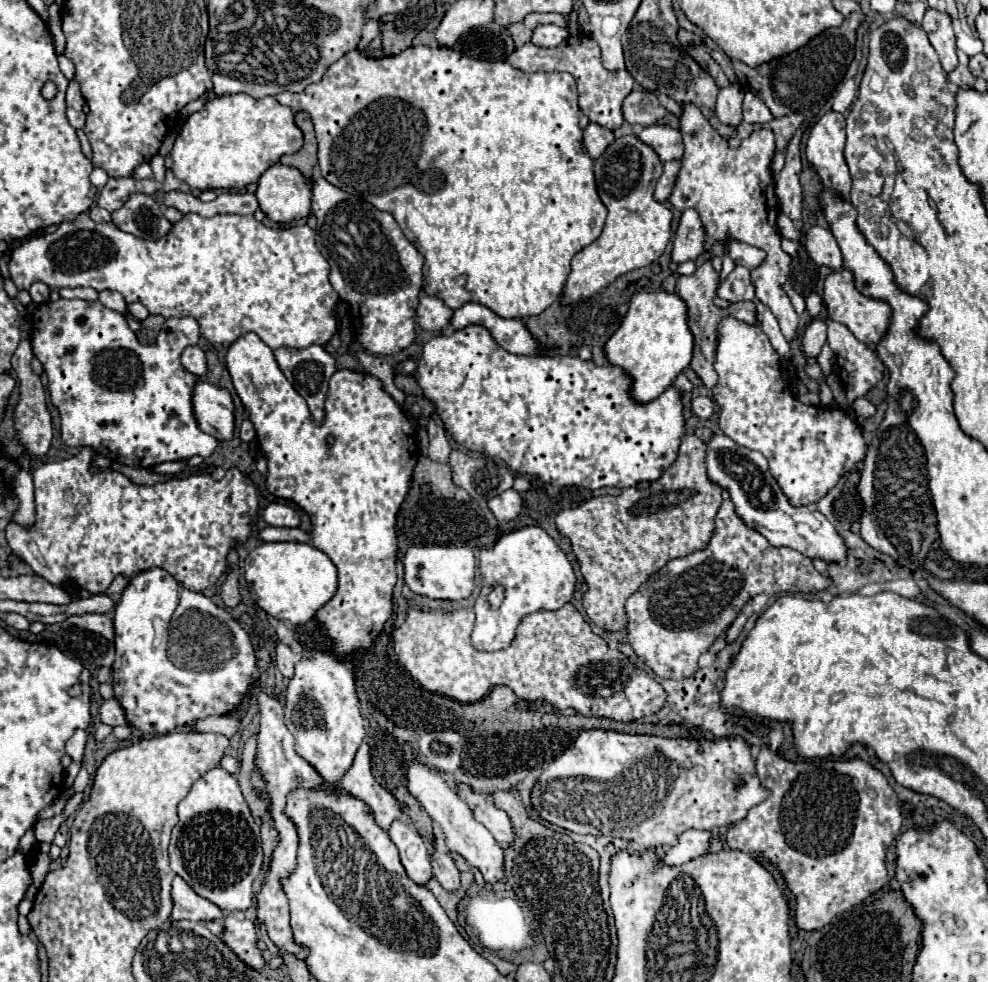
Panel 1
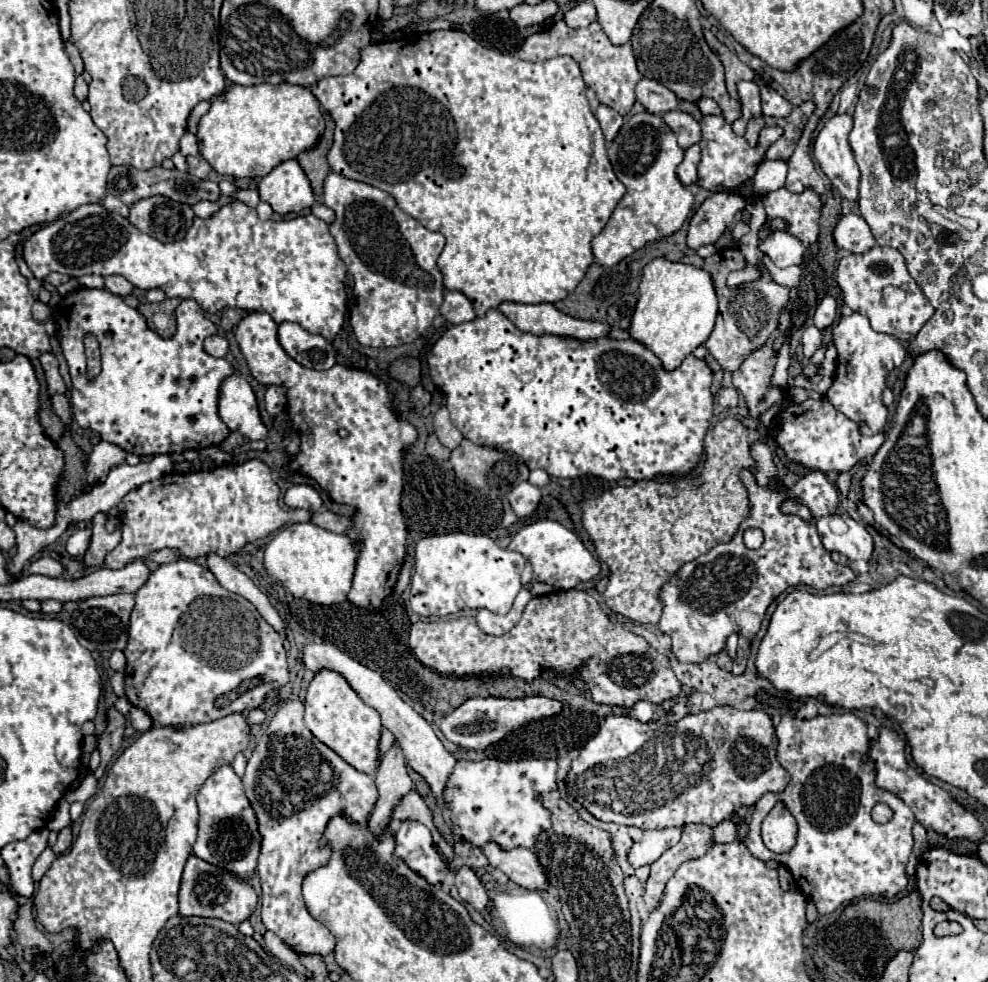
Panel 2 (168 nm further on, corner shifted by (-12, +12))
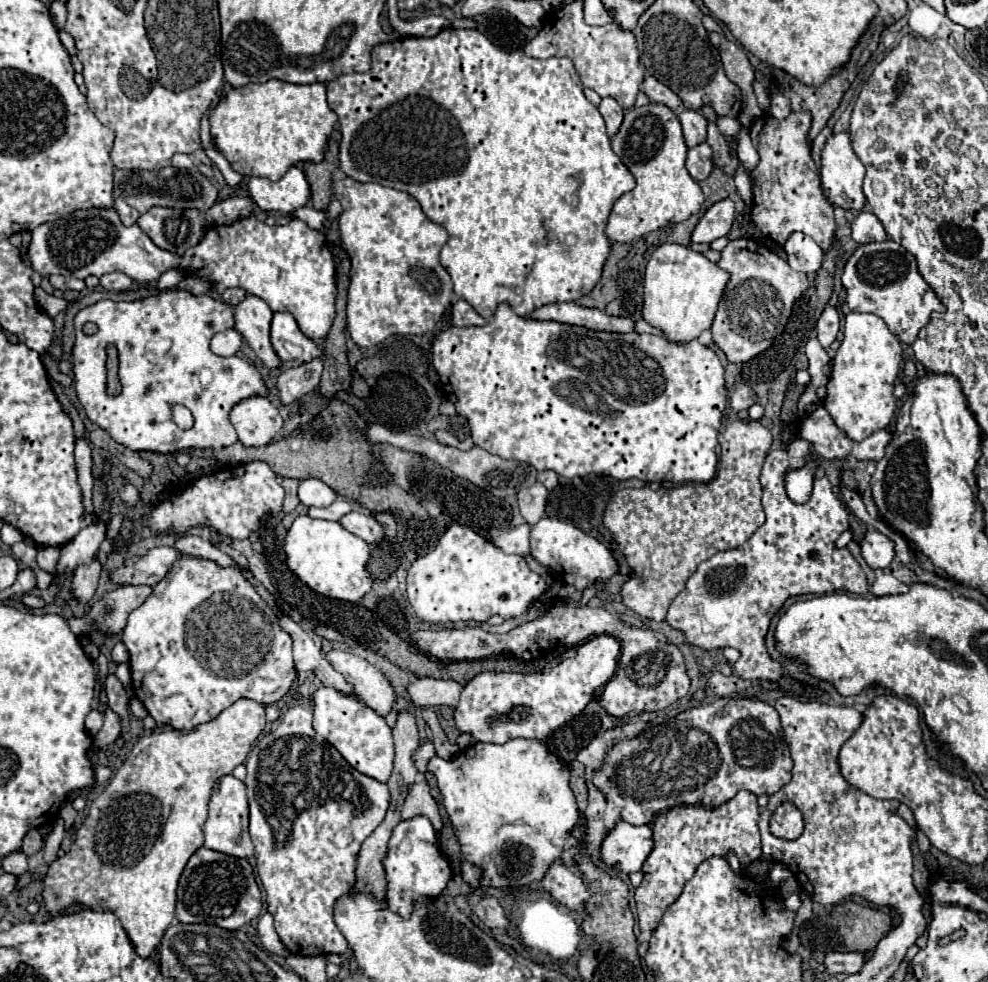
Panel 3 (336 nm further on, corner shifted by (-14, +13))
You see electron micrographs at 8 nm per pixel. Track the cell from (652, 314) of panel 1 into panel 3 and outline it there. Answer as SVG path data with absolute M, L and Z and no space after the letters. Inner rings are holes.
M664 243L652 253L646 265L642 319L678 345L698 339L704 329L710 329L728 279L730 275L702 253L694 253L684 245Z

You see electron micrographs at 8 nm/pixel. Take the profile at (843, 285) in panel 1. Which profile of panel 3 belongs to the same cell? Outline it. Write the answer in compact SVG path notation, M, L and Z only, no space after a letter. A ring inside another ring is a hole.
M892 239L860 245L846 261L842 285L846 289L846 303L852 311L882 317L888 329L908 345L914 343L918 331L930 321L932 311L944 311L944 305L918 273L916 259Z

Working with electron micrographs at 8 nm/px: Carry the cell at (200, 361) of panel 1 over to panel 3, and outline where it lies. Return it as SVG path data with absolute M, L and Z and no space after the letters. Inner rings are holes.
M226 329L212 337L212 351L222 357L236 355L236 351L240 349L240 343L242 343L242 335L236 329Z

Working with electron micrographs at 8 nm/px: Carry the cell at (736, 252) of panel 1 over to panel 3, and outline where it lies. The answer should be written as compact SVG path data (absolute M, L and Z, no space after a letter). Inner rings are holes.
M792 233L782 245L786 253L786 261L794 271L816 273L822 263L824 251L816 245L816 241L804 233Z

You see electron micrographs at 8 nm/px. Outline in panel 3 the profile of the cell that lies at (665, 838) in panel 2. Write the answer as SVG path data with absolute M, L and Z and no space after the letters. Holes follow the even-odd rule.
M620 821L602 843L602 859L622 873L632 873L640 871L650 849L654 849L650 825L634 827Z

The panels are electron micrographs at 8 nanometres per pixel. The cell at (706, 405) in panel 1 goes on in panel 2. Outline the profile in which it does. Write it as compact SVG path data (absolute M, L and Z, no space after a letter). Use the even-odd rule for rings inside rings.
M722 388L718 392L718 404L724 408L736 408L740 400L740 392L736 388Z

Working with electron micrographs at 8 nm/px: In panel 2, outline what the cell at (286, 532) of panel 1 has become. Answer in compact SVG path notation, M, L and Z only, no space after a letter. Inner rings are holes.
M330 510L326 512L316 512L312 522L316 526L322 526L324 530L330 530L330 532L336 532L336 534L346 534L350 528L352 528L352 518L348 516L338 516Z

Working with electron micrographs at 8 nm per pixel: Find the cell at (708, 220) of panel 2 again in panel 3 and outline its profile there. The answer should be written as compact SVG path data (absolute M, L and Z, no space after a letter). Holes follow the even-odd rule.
M722 199L714 203L698 221L692 231L692 243L712 243L718 237L726 237L734 221L734 201Z

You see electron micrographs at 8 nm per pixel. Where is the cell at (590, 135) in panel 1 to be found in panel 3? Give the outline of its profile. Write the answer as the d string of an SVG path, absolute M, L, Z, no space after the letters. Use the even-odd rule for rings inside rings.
M604 97L602 103L600 103L600 113L606 121L606 127L608 127L608 137L614 137L616 131L620 129L622 125L622 117L624 117L624 109L610 97Z

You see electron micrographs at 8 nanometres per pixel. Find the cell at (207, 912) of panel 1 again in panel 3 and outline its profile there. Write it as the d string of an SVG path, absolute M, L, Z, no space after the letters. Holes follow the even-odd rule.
M200 847L190 857L178 885L176 919L180 923L210 923L228 931L236 931L238 927L256 919L260 911L260 889L254 881L252 867L246 859L230 857L206 847Z

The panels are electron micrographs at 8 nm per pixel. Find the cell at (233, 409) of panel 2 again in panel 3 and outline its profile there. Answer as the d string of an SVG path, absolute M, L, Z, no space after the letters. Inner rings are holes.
M246 397L230 411L238 439L248 447L268 445L282 429L282 417L268 397Z

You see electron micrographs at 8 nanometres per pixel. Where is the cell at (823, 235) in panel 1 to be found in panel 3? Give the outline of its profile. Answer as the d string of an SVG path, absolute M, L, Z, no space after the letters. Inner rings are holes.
M862 211L852 223L852 239L856 243L864 245L864 243L872 243L872 241L886 241L888 235L874 213Z

